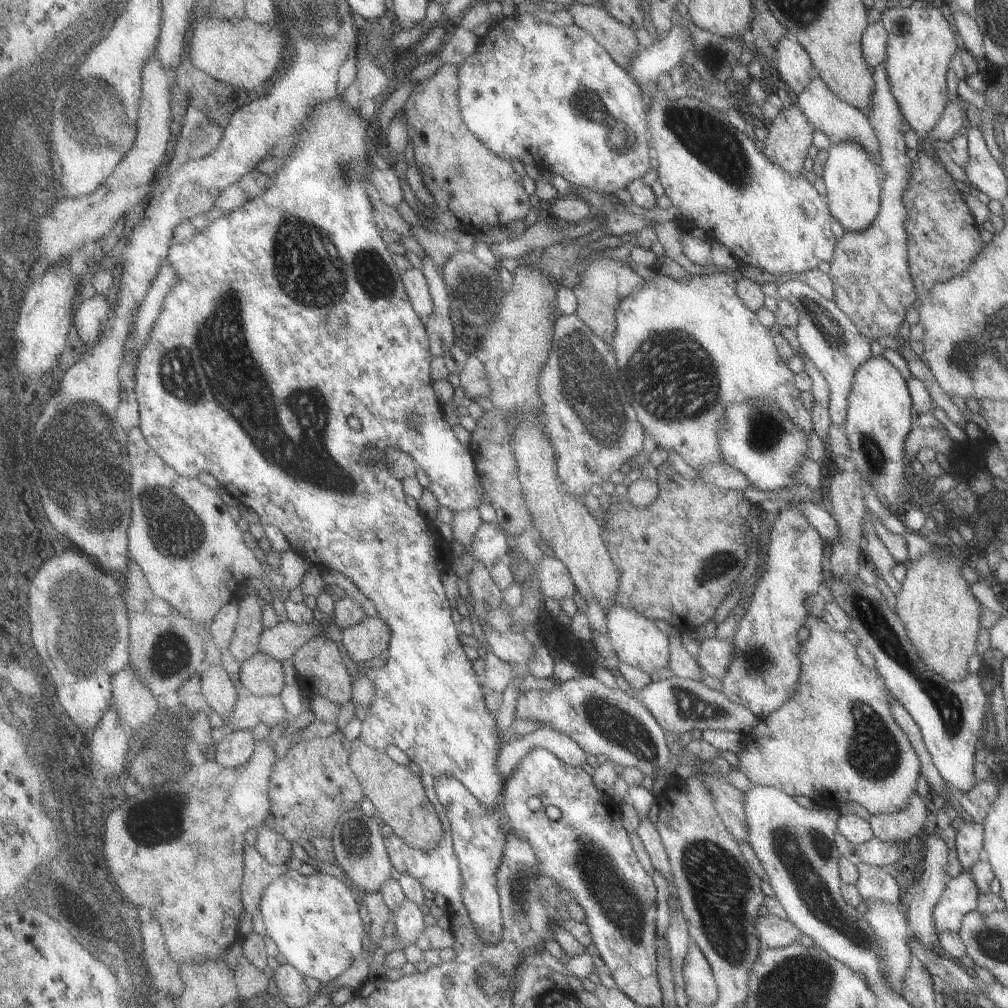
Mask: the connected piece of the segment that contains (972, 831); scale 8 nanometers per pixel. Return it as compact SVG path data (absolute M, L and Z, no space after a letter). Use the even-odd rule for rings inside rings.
M959 821L955 826L955 852L961 868L969 871L979 858L982 849L982 825L969 821Z

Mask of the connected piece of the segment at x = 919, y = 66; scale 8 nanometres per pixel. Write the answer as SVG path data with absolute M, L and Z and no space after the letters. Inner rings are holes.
M913 2L909 7L890 7L882 10L880 21L886 30L884 67L889 92L896 100L903 122L916 134L917 140L926 137L940 119L948 103L945 72L956 50L956 36L938 8Z

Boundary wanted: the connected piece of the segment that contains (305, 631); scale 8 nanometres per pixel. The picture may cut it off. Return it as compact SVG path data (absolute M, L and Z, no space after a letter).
M315 618L310 623L283 621L273 628L264 629L260 638L260 650L273 655L277 660L292 658L295 651L322 634L322 624Z

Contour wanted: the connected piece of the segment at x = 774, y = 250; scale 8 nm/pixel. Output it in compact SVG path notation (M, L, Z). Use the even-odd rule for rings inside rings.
M655 89L649 111L652 145L658 160L658 180L679 213L679 219L694 222L715 242L723 244L741 266L766 270L774 276L797 274L815 269L819 262L829 262L835 246L831 234L831 216L817 190L801 178L804 172L791 176L755 146L755 140L737 130L726 111L719 111L694 97L669 97Z

